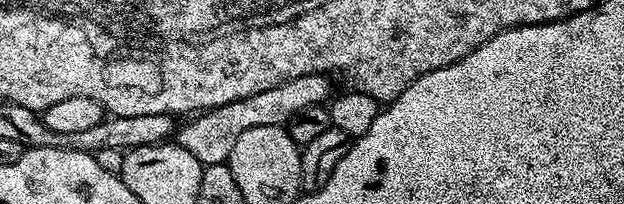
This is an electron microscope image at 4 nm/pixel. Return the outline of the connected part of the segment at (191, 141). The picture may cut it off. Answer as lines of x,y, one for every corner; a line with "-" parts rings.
306,74
302,78
290,78
278,86
270,86
270,90
262,90
241,100
209,108
185,119
188,121
179,125
174,136
175,143
180,144
182,150
194,154
194,158
198,158
202,165
223,164
227,161
230,150
234,150
238,134
254,126
287,125
288,120
294,118
294,114
298,114
298,110
304,109
305,106
324,104
333,95
332,84
328,80
331,79
324,74

